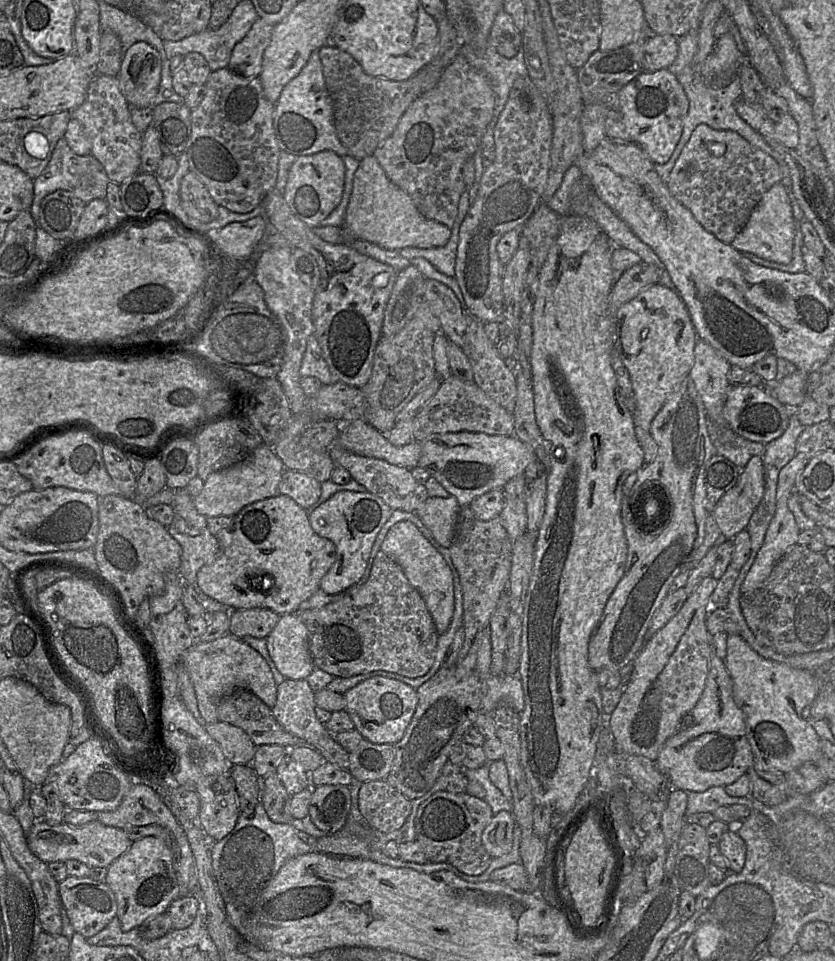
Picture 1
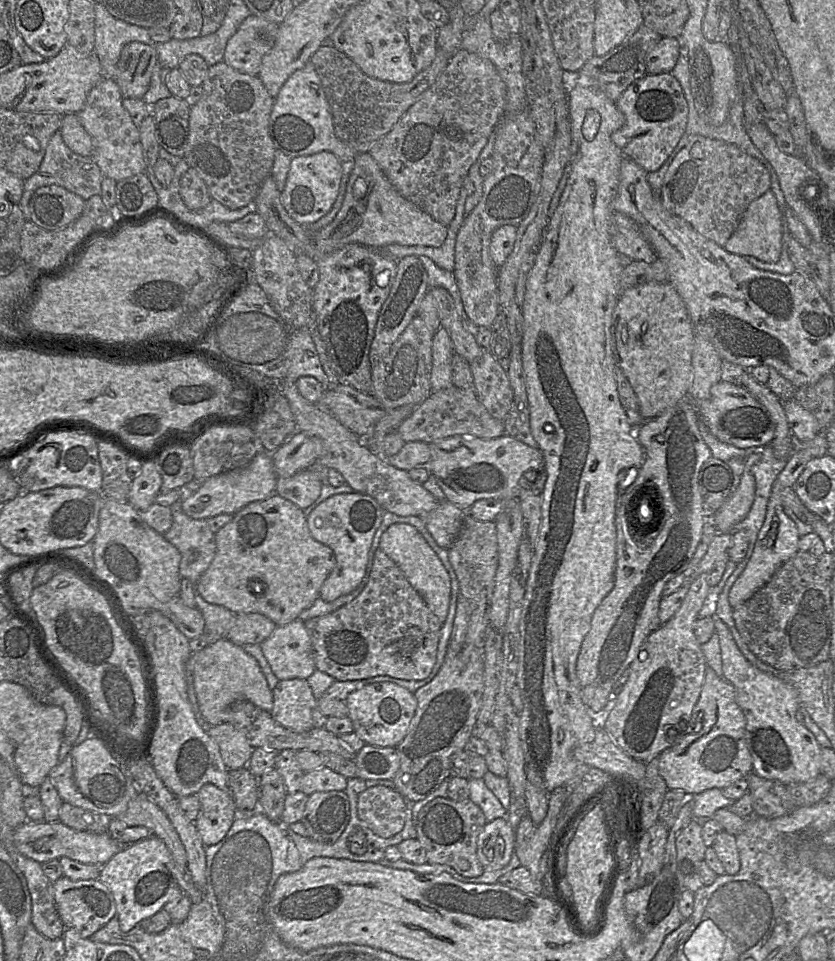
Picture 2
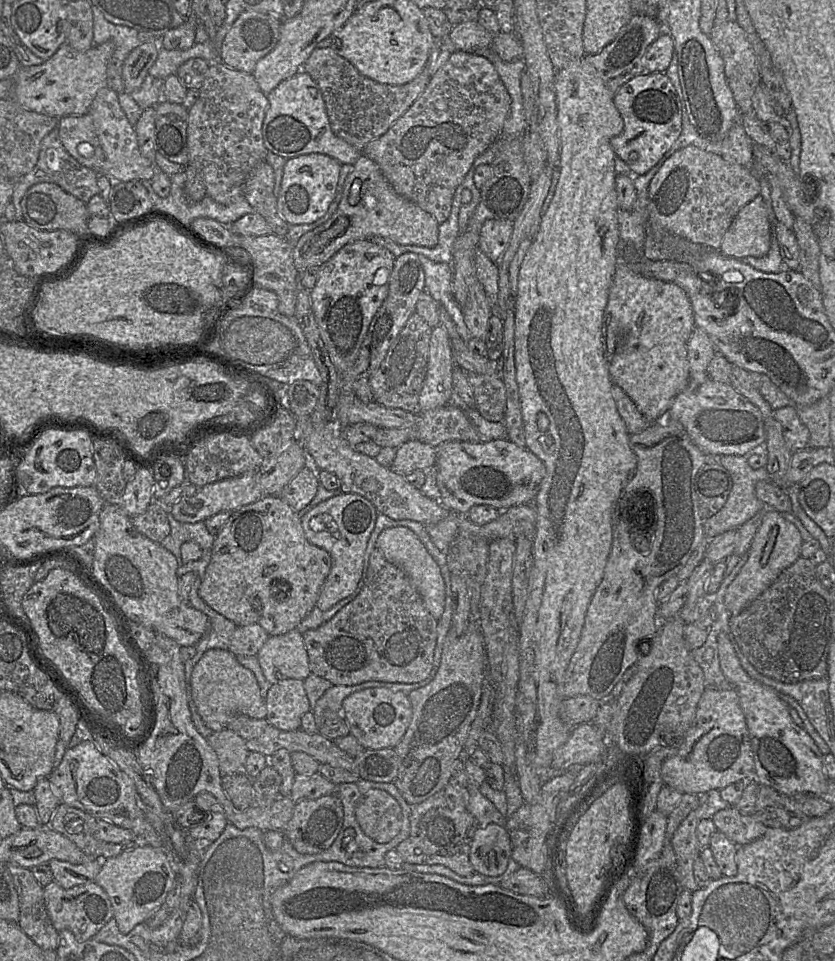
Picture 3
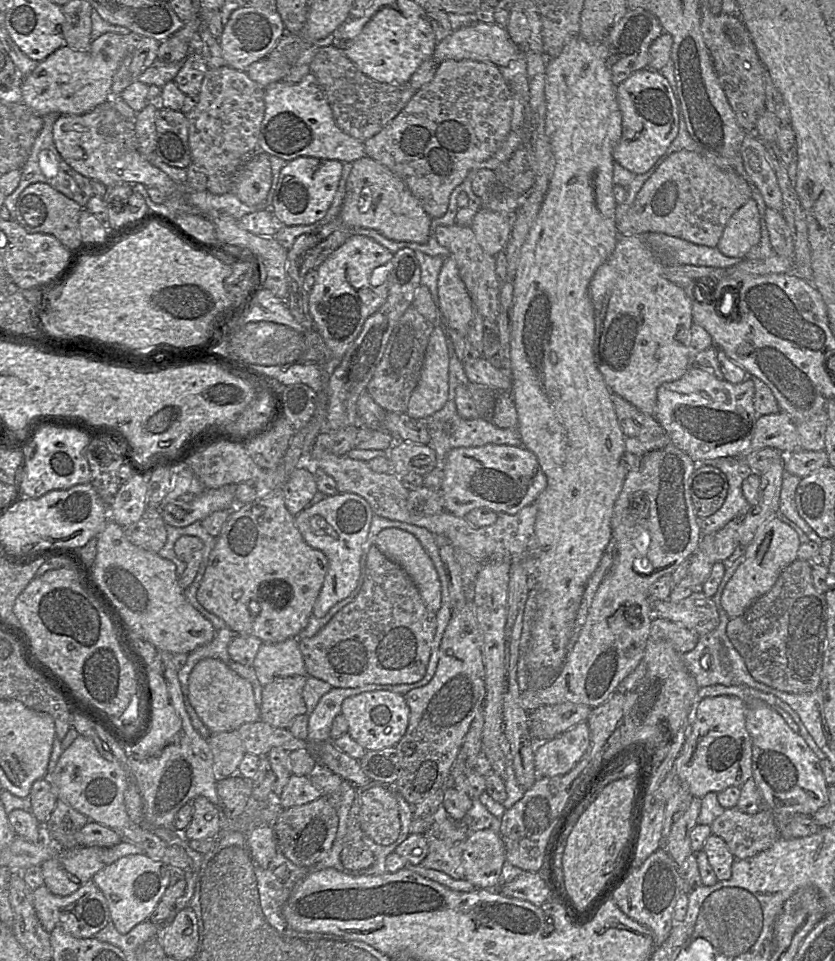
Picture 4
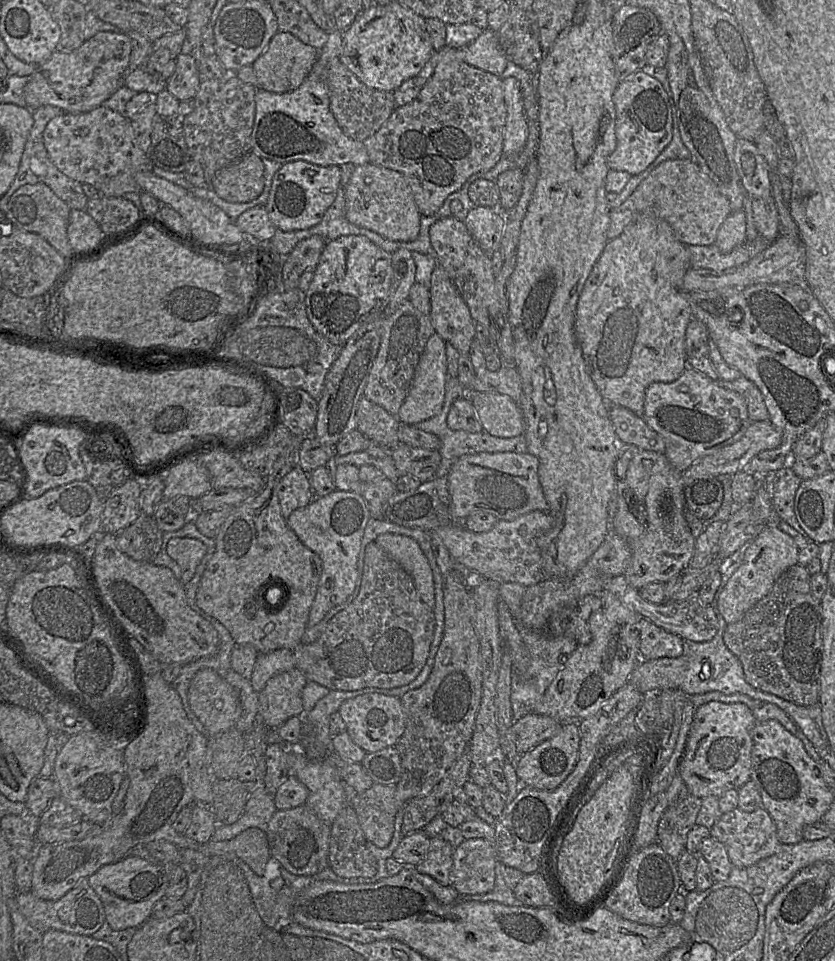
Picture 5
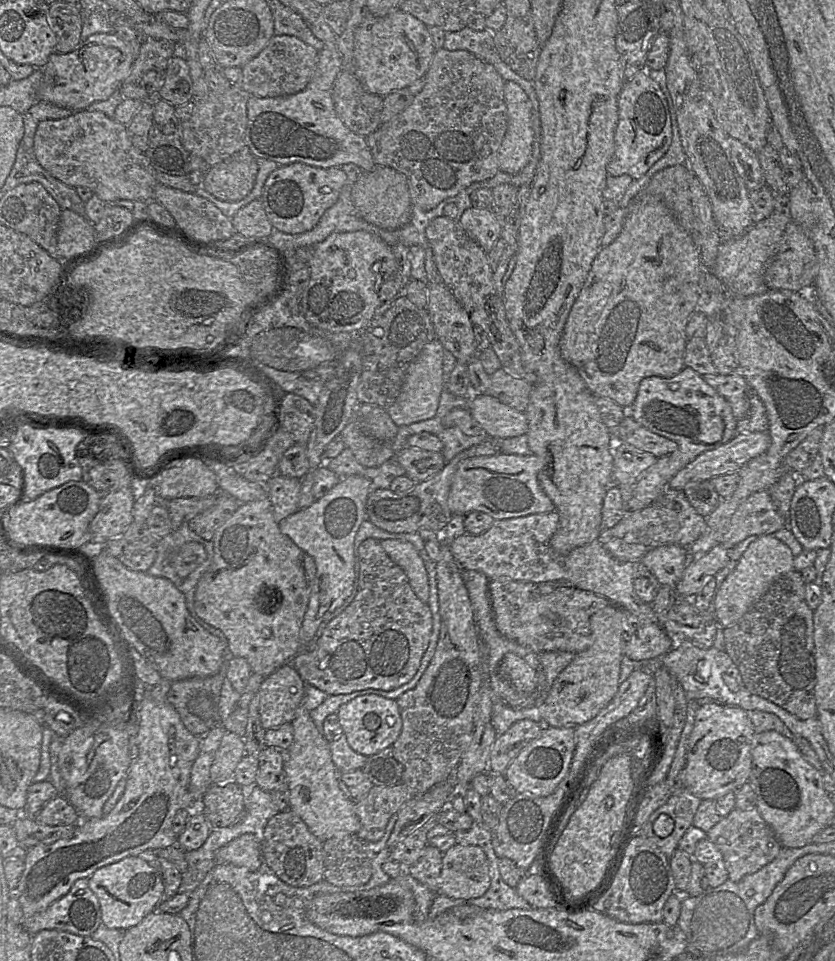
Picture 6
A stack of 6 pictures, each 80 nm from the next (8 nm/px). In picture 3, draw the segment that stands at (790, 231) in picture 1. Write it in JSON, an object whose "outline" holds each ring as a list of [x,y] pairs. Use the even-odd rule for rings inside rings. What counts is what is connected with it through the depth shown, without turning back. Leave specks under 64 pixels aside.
{"outline":[[[759,194],[739,210],[724,234],[719,250],[725,256],[737,259],[763,257],[770,249],[772,226],[772,211],[768,212]]]}

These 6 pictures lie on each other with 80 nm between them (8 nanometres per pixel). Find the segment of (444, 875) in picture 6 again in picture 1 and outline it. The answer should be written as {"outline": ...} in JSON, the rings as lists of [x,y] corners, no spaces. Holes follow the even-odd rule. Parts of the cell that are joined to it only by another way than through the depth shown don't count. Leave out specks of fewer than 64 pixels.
{"outline":[[[501,811],[493,816],[482,833],[482,845],[492,858],[510,852],[513,846],[513,833],[516,822],[512,812]]]}

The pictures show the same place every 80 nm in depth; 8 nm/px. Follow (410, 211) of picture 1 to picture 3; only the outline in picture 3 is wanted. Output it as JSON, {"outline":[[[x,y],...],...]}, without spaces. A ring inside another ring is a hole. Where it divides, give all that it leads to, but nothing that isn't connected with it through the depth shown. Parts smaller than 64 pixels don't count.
{"outline":[[[363,153],[353,164],[353,170],[348,174],[340,203],[330,219],[303,234],[292,250],[293,262],[299,273],[309,267],[319,267],[349,242],[363,239],[373,239],[382,236],[398,244],[434,247],[438,242],[439,223],[431,214],[423,210],[416,203],[398,194],[381,169],[372,159]]]}

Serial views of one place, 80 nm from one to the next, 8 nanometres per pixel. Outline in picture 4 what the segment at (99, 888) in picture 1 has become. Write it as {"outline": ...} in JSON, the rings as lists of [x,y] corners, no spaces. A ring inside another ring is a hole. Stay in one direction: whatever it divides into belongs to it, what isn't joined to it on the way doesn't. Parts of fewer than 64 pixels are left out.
{"outline":[[[88,881],[70,895],[58,896],[46,886],[33,890],[33,905],[36,915],[47,932],[60,927],[75,938],[92,938],[110,921],[107,900],[97,885]]]}

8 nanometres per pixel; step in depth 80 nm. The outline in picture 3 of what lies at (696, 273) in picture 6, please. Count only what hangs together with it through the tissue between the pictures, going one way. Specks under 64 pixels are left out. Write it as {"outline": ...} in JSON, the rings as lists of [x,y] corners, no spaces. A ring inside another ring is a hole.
{"outline":[[[629,262],[617,263],[609,288],[602,334],[612,383],[618,385],[650,422],[667,416],[675,397],[689,385],[688,341],[695,328],[691,302],[675,282],[647,278],[635,273]]]}

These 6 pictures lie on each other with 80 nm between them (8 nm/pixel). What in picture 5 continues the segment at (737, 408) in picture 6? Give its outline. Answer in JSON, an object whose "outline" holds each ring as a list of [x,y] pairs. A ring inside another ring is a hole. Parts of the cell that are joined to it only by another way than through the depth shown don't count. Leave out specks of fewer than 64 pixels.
{"outline":[[[744,376],[732,381],[717,380],[723,387],[740,394],[746,401],[749,422],[768,421],[764,398],[757,386]]]}

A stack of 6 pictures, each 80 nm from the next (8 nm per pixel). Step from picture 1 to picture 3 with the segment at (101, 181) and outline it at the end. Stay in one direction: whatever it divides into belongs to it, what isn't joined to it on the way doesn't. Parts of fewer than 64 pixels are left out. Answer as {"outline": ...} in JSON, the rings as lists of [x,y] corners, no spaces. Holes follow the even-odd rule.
{"outline":[[[55,127],[43,138],[38,161],[34,168],[15,181],[10,203],[12,203],[16,209],[17,220],[21,220],[21,199],[33,185],[41,182],[54,183],[86,204],[92,196],[99,194],[97,185],[98,175],[98,171],[83,166],[65,150],[59,137],[58,127]]]}

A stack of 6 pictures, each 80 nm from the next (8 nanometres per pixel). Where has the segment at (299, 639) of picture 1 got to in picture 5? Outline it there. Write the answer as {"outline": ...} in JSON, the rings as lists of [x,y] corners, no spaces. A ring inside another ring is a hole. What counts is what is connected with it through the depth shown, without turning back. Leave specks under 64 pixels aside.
{"outline":[[[279,649],[269,653],[258,654],[250,683],[260,693],[267,681],[274,675],[295,668],[295,650]]]}

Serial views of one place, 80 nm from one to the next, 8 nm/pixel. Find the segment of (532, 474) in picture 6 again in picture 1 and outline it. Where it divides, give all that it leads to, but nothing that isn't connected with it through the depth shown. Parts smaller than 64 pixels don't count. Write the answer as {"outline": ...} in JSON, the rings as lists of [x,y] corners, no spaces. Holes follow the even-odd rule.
{"outline":[[[449,432],[432,434],[420,442],[421,456],[417,467],[426,469],[459,505],[470,506],[476,498],[491,490],[503,489],[513,477],[524,474],[532,461],[532,449],[514,435],[489,435],[481,432]]]}

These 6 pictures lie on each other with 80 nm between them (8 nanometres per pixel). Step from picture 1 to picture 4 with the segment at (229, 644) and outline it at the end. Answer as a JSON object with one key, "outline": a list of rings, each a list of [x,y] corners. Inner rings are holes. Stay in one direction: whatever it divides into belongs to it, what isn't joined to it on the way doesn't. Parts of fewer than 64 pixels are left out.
{"outline":[[[204,658],[195,665],[188,679],[188,691],[190,704],[211,734],[236,731],[244,723],[260,720],[260,707],[255,703],[251,683],[219,659]]]}

